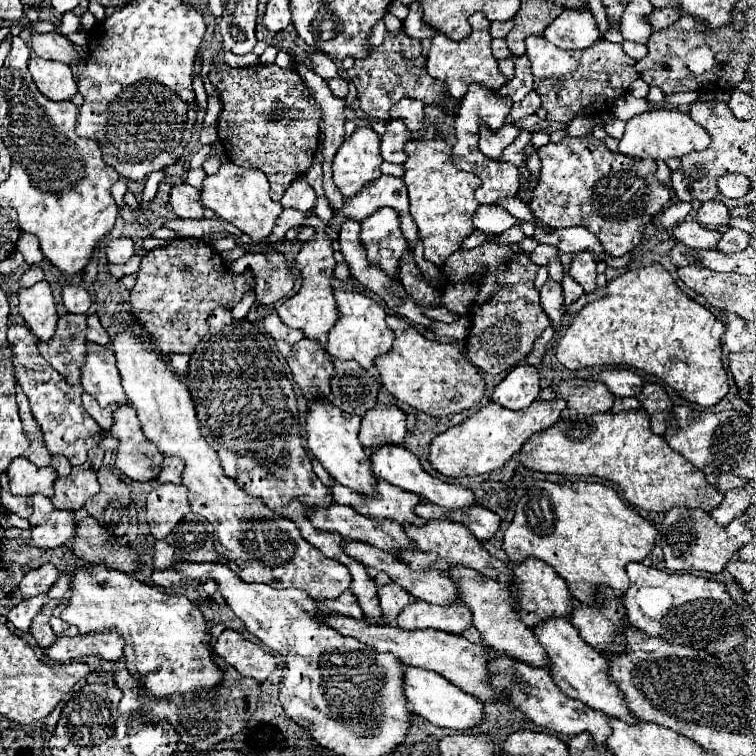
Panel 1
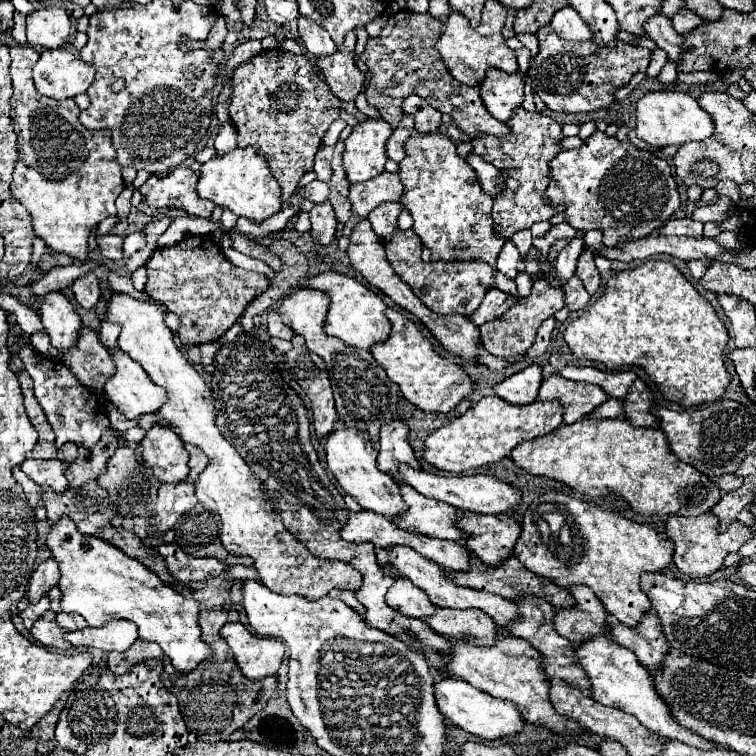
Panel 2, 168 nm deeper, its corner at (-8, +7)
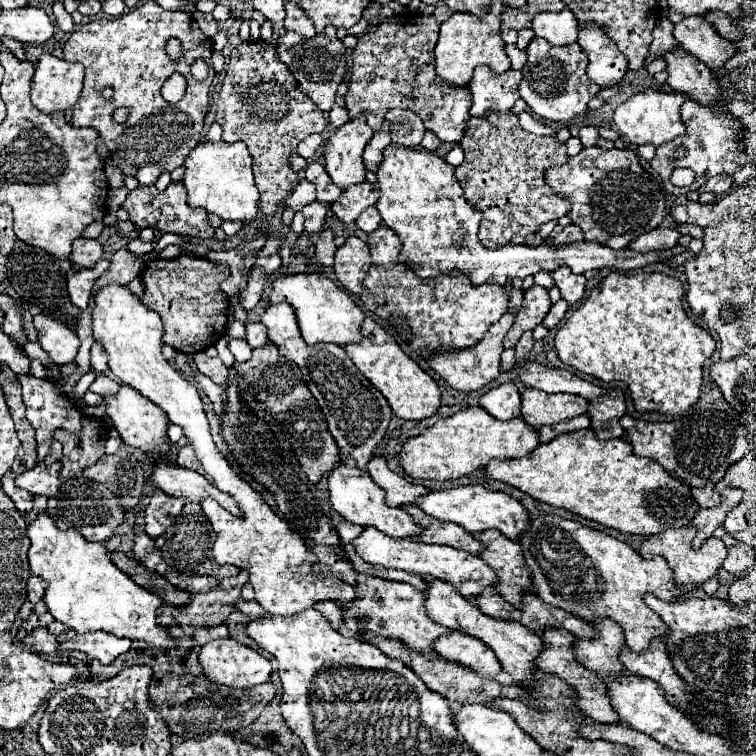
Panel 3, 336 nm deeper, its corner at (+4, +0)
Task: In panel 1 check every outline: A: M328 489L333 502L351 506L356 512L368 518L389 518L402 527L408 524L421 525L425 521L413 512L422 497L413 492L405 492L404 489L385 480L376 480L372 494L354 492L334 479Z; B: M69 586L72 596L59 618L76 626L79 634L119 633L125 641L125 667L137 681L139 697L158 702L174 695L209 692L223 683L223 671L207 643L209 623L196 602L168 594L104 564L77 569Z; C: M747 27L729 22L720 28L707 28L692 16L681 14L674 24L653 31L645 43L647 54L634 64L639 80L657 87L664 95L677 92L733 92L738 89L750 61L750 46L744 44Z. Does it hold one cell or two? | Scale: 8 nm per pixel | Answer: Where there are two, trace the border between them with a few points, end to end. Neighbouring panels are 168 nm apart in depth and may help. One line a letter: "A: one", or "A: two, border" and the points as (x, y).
A: one
B: one
C: one

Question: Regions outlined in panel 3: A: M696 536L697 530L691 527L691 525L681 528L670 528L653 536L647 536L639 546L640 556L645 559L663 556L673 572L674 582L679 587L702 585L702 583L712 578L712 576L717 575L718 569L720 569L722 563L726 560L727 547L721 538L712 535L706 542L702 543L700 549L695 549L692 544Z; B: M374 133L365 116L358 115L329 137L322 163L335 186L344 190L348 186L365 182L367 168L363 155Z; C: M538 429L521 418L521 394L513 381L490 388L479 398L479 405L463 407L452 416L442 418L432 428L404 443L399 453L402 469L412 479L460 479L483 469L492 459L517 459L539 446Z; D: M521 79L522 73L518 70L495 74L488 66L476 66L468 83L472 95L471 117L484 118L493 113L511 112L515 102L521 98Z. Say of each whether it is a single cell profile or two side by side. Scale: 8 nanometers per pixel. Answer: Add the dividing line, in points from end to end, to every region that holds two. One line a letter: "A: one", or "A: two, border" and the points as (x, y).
A: one
B: one
C: two, border (478, 405), (495, 419), (505, 420), (511, 417), (520, 417)
D: one

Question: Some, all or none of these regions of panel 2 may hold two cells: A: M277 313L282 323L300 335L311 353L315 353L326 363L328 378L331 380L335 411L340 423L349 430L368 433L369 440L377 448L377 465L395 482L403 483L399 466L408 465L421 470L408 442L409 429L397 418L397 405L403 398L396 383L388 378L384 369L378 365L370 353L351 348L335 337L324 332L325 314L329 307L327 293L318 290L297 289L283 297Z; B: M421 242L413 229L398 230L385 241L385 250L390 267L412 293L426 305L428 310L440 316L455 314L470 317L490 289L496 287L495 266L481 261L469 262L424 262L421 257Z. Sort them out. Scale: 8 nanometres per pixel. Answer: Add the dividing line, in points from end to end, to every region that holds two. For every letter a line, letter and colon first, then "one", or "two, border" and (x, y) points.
A: two, border (396, 417), (394, 420), (387, 422), (378, 431), (376, 446)
B: one

